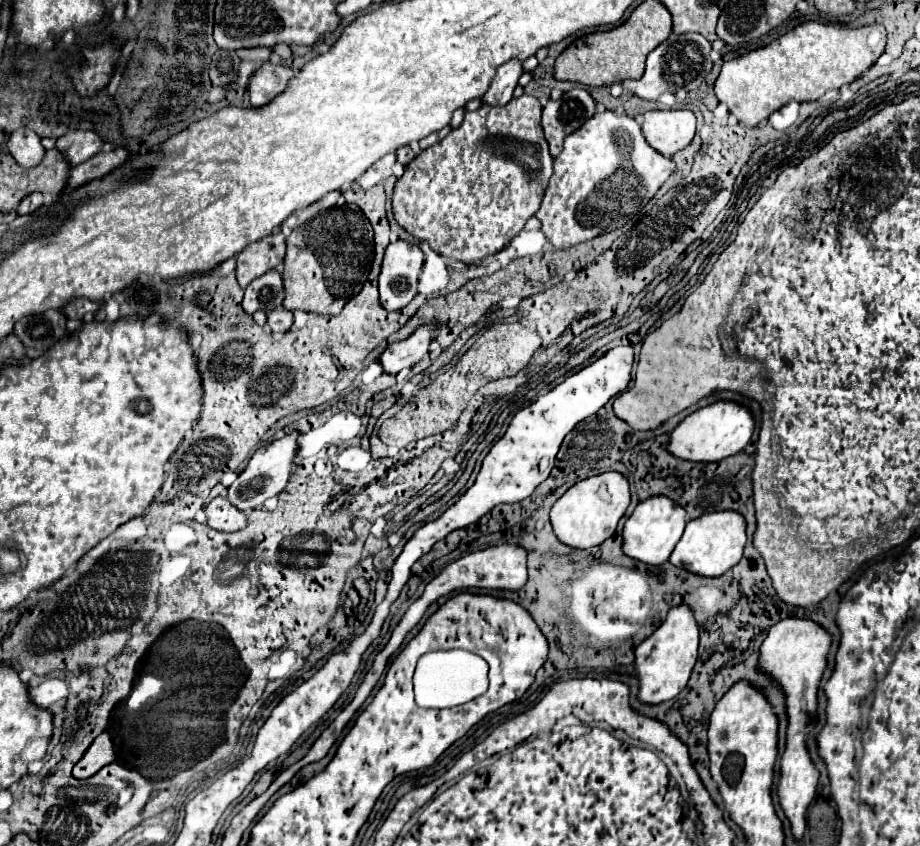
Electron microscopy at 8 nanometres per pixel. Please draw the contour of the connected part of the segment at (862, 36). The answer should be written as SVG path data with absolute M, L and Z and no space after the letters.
M806 21L796 25L778 41L726 61L714 83L714 93L740 123L754 127L790 101L816 101L826 91L852 83L876 63L884 47L886 29L880 23L842 29L820 21Z

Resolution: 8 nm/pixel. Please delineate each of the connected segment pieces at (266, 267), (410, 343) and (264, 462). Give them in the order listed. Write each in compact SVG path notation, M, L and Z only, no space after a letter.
M280 231L248 245L238 255L238 265L236 265L238 285L248 287L254 279L278 267L284 255L286 255L286 245L284 245L284 235Z
M422 325L416 333L412 333L408 339L398 341L388 345L382 355L380 355L380 363L384 367L384 373L396 375L400 373L404 367L412 367L416 365L426 353L428 353L428 345L430 345L430 333L436 329L436 325Z
M290 433L288 437L272 441L266 447L260 447L252 455L246 469L238 475L238 479L228 489L228 501L236 509L240 509L240 511L254 509L254 507L262 505L266 499L276 497L286 487L286 483L290 479L290 473L292 473L292 467L294 467L294 457L296 457L296 451L298 451L298 445L296 445L298 437L300 437L300 433Z

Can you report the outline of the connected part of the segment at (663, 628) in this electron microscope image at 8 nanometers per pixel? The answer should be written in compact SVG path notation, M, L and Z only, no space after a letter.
M686 605L672 607L664 623L634 649L634 655L636 655L634 675L638 677L640 683L636 697L640 703L658 705L676 697L686 687L692 667L698 659L698 623L692 611Z

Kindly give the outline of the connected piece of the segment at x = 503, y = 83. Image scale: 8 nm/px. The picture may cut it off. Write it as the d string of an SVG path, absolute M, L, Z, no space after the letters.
M512 59L498 67L494 79L490 81L488 91L482 95L484 105L506 105L512 99L512 93L522 75L522 63Z

